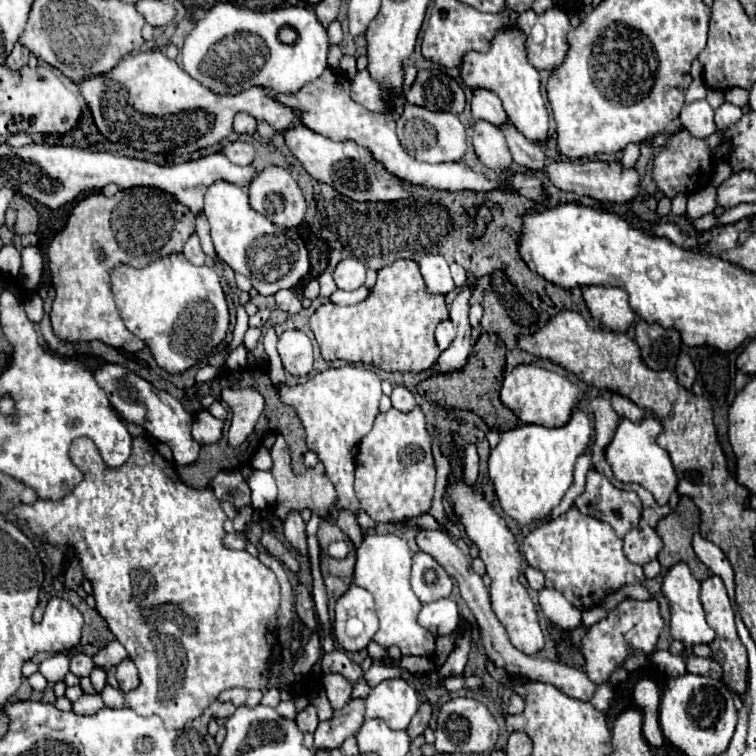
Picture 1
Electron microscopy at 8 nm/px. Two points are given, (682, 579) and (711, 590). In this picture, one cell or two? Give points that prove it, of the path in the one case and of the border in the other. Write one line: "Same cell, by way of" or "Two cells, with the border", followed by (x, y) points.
Two cells, with the border (701, 581), (701, 590), (699, 597), (706, 615), (707, 623), (714, 629), (714, 632), (716, 633), (715, 640), (710, 645)

